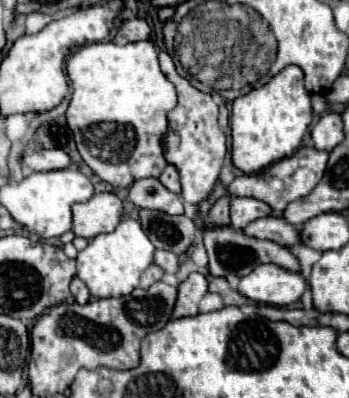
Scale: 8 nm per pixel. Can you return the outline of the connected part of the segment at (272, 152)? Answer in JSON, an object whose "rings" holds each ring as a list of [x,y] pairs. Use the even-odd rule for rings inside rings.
{"rings":[[[287,66],[265,86],[239,96],[233,102],[229,120],[233,132],[233,164],[245,174],[255,174],[279,162],[279,158],[289,158],[301,146],[301,140],[313,120],[309,98],[311,94],[303,86],[303,72],[297,66]]]}

